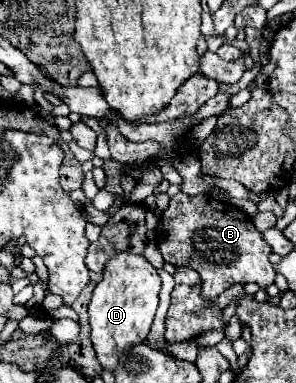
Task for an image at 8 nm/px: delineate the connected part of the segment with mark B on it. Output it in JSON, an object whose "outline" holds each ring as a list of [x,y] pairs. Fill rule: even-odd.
{"outline":[[[176,193],[170,197],[168,209],[160,215],[156,227],[156,243],[166,263],[174,267],[192,267],[202,277],[204,299],[212,301],[232,283],[258,283],[262,289],[274,283],[274,269],[268,261],[270,245],[254,227],[252,217],[238,207],[214,201],[208,195]]]}

